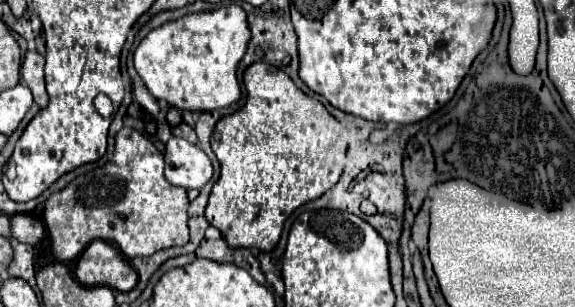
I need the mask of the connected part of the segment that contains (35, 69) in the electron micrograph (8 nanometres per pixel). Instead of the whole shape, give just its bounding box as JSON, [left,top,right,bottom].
[22,51,48,109]

